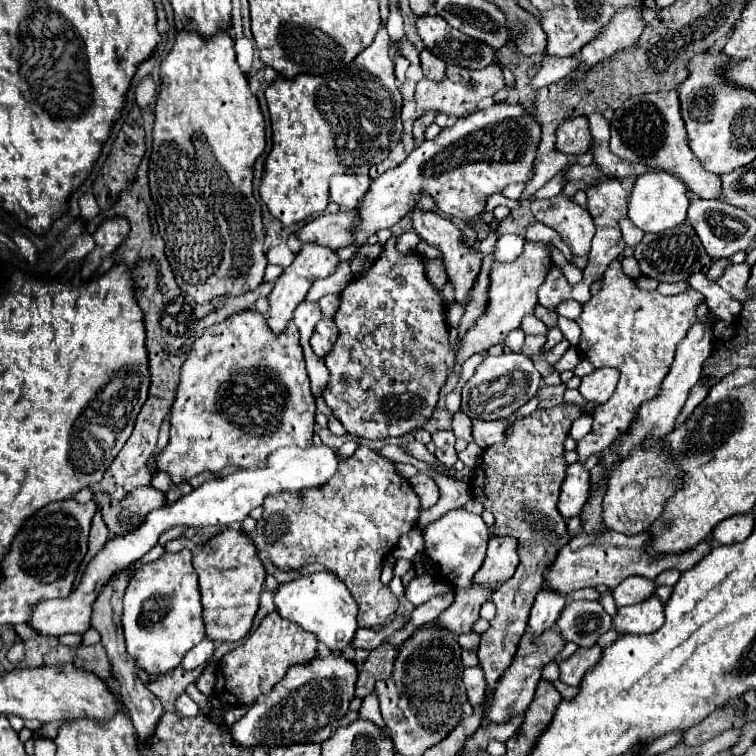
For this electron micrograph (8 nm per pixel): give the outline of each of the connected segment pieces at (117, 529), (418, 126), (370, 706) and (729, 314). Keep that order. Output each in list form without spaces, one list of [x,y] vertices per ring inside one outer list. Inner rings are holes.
[[[150,485],[134,489],[132,493],[124,495],[124,499],[120,499],[116,505],[112,505],[110,495],[106,493],[96,493],[92,501],[98,505],[112,537],[136,531],[150,511],[168,505],[166,495]]]
[[[428,113],[428,115],[422,115],[420,119],[416,119],[416,123],[414,123],[414,139],[416,141],[424,141],[424,131],[426,131],[426,127],[434,121],[434,117],[436,115],[432,115],[432,113]]]
[[[368,695],[364,701],[362,701],[362,707],[360,707],[360,719],[368,719],[370,723],[374,723],[378,729],[386,731],[386,723],[382,719],[380,713],[376,713],[376,695]]]
[[[698,273],[698,275],[692,275],[692,279],[688,279],[690,287],[700,291],[704,297],[706,297],[706,305],[708,305],[708,311],[712,315],[716,315],[718,321],[734,321],[736,315],[740,313],[740,307],[742,303],[736,301],[730,293],[726,293],[724,289],[720,289],[714,281],[710,281],[706,275]]]

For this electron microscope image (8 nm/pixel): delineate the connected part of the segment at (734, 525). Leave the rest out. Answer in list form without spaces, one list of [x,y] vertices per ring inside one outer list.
[[[734,515],[732,519],[724,519],[724,523],[718,523],[712,531],[712,539],[718,545],[732,545],[744,541],[754,529],[754,515]]]

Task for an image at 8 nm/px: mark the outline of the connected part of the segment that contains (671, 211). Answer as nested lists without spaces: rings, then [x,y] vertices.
[[[654,171],[648,175],[640,175],[636,177],[636,183],[630,195],[628,219],[644,233],[662,233],[666,229],[674,229],[676,225],[686,221],[686,211],[690,205],[686,193],[688,191],[684,183],[666,171]]]

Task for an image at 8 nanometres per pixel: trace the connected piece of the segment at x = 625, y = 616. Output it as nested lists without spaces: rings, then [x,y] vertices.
[[[656,595],[638,605],[620,607],[612,617],[612,629],[618,635],[648,635],[664,623],[664,605]]]

